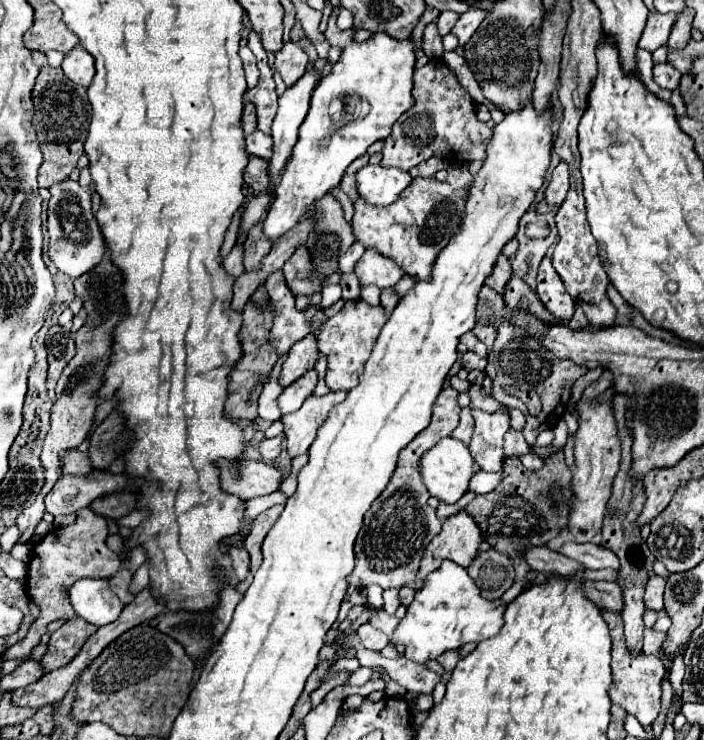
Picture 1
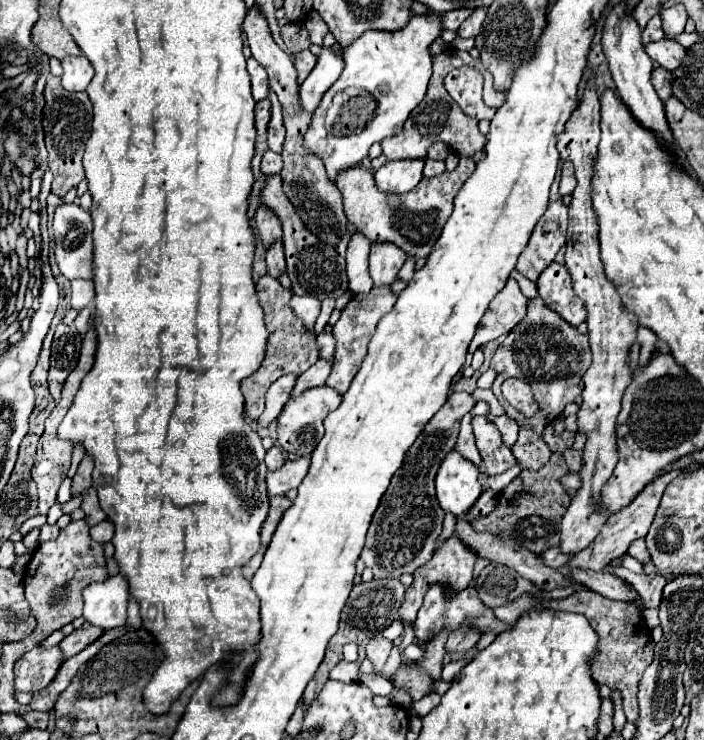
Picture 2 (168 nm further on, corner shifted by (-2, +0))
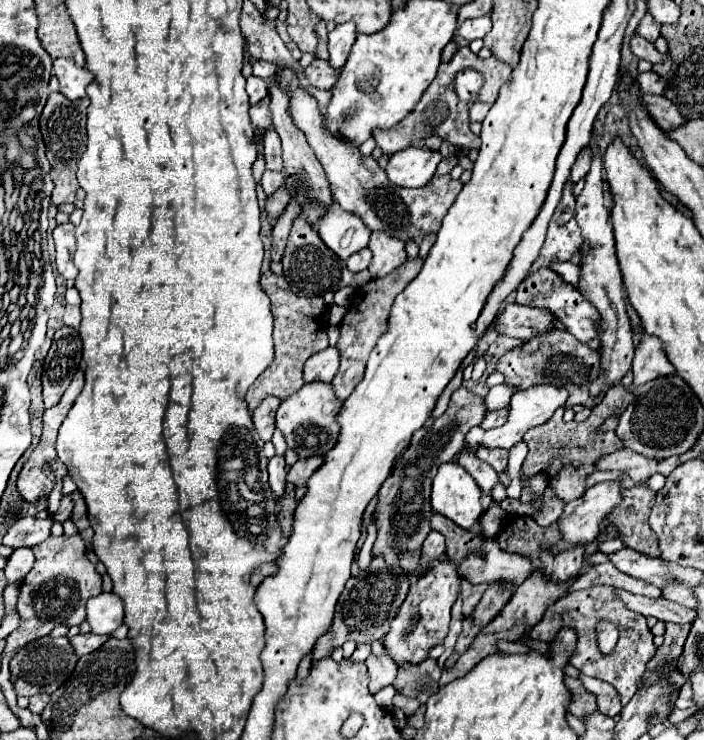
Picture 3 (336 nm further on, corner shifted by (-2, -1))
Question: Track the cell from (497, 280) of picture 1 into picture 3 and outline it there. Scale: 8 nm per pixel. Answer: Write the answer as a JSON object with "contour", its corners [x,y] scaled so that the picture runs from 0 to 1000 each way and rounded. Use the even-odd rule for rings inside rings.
{"contour":[[[726,409],[703,431],[700,442],[712,453],[732,455],[732,458],[749,464],[760,453],[780,450],[788,442],[788,431],[791,431],[788,423],[783,423],[780,418],[757,418],[757,415]]]}

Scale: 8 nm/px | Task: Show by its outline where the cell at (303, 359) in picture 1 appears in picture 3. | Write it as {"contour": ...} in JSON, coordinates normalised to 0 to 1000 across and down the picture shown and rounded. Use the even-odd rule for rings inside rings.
{"contour":[[[382,536],[357,561],[359,564],[359,574],[362,574],[362,580],[365,580],[365,585],[368,585],[368,591],[374,596],[385,596],[385,588],[391,582],[391,555],[393,555],[396,545],[399,545],[396,539]]]}

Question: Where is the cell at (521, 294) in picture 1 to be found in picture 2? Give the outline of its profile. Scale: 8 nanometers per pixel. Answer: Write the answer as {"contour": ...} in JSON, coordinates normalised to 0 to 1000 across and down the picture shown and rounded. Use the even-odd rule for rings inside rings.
{"contour":[[[768,403],[751,405],[746,430],[717,454],[703,481],[697,484],[697,497],[706,503],[697,527],[706,535],[709,546],[717,551],[717,559],[737,570],[737,595],[726,608],[743,632],[766,635],[780,624],[783,608],[771,595],[771,581],[777,573],[783,573],[800,559],[800,551],[808,543],[814,543],[825,532],[822,516],[837,495],[839,495],[837,457],[831,451],[822,451],[820,443],[805,438],[791,422],[780,419]],[[720,511],[740,511],[751,516],[751,522],[757,524],[760,541],[766,546],[766,557],[757,565],[746,565],[720,541],[714,541],[709,522]]]}

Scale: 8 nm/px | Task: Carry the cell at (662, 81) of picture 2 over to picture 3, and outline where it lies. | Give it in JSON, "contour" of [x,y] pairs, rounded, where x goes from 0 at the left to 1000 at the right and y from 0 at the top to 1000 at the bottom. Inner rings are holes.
{"contour":[[[919,96],[919,99],[908,99],[905,104],[905,112],[908,112],[908,120],[911,126],[925,126],[925,128],[942,128],[942,120],[945,120],[945,112],[939,109],[939,104],[928,96]]]}

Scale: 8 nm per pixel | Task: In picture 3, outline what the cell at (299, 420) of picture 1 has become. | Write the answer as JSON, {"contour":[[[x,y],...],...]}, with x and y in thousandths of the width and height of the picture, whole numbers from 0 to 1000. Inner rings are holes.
{"contour":[[[456,515],[433,518],[422,531],[399,542],[393,553],[393,580],[405,588],[411,607],[416,607],[425,618],[462,615],[479,599],[482,572],[476,564],[484,555],[484,550],[487,545],[476,536],[470,518],[456,518]]]}

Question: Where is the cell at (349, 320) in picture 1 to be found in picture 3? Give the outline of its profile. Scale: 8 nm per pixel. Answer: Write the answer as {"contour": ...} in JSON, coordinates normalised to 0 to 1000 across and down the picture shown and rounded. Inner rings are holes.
{"contour":[[[598,347],[581,350],[570,361],[558,364],[553,372],[538,374],[538,377],[527,377],[507,391],[501,412],[484,436],[484,455],[479,464],[479,469],[484,474],[484,496],[482,496],[482,504],[470,515],[476,531],[484,542],[490,542],[501,531],[507,518],[516,512],[521,482],[524,482],[527,472],[533,469],[538,453],[544,453],[550,447],[550,431],[553,431],[558,404],[578,388],[581,380],[587,380],[592,374],[592,366],[598,366],[598,361],[601,361]]]}

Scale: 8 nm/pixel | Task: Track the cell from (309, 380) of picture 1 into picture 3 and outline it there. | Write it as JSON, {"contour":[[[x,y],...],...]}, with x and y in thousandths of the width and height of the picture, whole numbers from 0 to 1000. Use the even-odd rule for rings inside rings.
{"contour":[[[464,469],[433,491],[433,518],[470,515],[482,499],[482,472]]]}

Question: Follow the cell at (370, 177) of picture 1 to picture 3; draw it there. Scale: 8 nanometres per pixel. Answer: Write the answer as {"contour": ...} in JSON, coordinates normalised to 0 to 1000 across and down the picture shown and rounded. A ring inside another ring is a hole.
{"contour":[[[575,199],[572,204],[564,204],[553,223],[550,223],[550,239],[558,250],[567,253],[598,253],[609,247],[609,242],[618,236],[618,228],[626,218],[626,207],[607,201],[607,199]]]}

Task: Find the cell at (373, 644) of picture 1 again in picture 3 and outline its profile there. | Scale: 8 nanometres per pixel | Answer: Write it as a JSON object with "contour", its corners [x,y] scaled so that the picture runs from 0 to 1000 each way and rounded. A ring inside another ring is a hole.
{"contour":[[[524,885],[518,893],[521,904],[524,904],[524,934],[533,939],[536,934],[541,934],[550,926],[558,926],[561,915],[564,915],[564,899],[558,896],[558,891],[553,891],[550,885]]]}

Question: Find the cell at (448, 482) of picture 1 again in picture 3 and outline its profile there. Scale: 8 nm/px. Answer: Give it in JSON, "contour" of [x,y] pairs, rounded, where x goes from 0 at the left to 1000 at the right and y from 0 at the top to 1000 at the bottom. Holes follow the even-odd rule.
{"contour":[[[629,626],[612,655],[612,685],[658,715],[680,704],[683,661],[652,626]]]}

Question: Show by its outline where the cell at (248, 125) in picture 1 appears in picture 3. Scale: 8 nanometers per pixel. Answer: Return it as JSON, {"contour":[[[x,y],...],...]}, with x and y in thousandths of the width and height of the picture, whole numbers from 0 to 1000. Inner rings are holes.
{"contour":[[[376,131],[371,139],[359,142],[357,150],[354,150],[354,158],[357,158],[357,166],[359,172],[368,172],[368,174],[382,174],[385,172],[385,150],[382,150],[382,131]]]}

